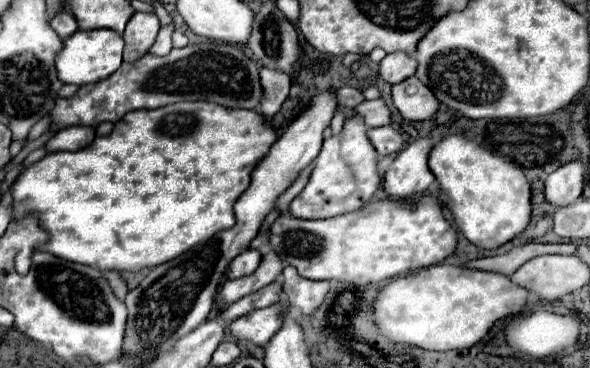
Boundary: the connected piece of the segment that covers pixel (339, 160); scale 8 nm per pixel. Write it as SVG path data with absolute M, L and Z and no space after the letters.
M352 116L344 122L344 128L338 136L330 136L322 144L322 150L314 162L314 170L310 174L306 188L290 204L292 216L304 220L334 218L346 212L360 210L372 198L372 194L380 186L380 176L376 172L376 150L368 142L366 130L368 128L356 116Z

